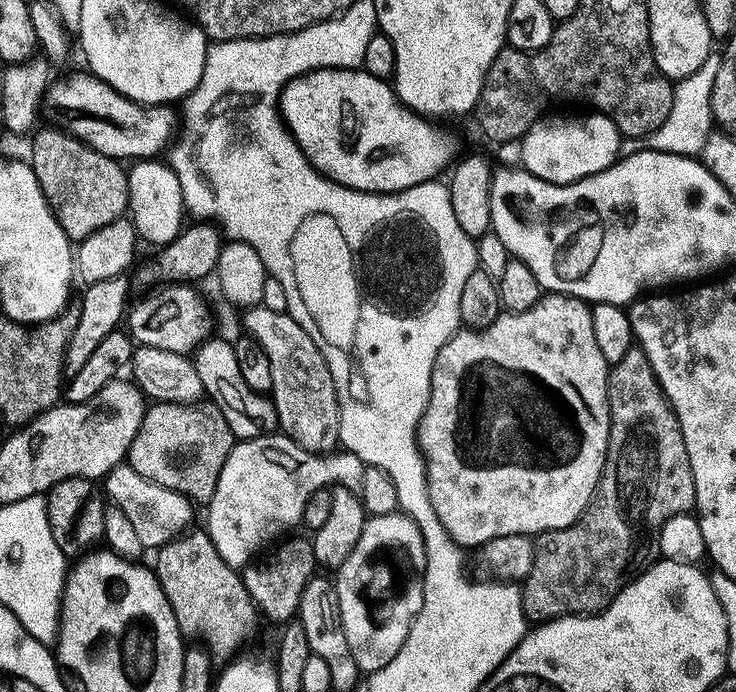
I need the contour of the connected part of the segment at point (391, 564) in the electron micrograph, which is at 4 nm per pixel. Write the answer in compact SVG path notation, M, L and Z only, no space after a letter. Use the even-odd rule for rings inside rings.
M403 514L371 517L362 530L354 554L346 558L346 562L338 569L337 576L340 577L334 580L346 642L350 642L350 654L354 654L354 662L358 662L361 673L386 670L386 666L398 658L402 646L406 646L406 638L422 610L425 574L426 546L416 523Z

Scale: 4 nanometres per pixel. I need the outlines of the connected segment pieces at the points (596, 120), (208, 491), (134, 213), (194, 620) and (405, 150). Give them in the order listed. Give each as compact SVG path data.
M587 114L581 120L560 120L557 124L540 124L529 127L522 141L522 168L532 176L542 178L551 184L575 184L591 176L602 174L621 159L620 143L622 137L618 126L608 116Z
M201 402L200 410L188 410L188 416L186 410L188 404L156 404L149 407L126 464L143 480L178 492L197 505L207 506L214 498L220 475L238 443L238 437L232 433L230 422L216 424L226 412L223 407L214 410L214 402Z
M153 158L131 165L128 172L128 203L130 219L141 239L147 243L149 240L152 244L158 244L157 246L167 246L182 233L180 223L186 217L186 209L179 176L167 163L159 164L160 162Z
M207 531L191 532L177 535L157 551L161 552L156 556L154 571L162 590L170 598L180 633L189 641L203 642L217 661L228 662L240 652L244 640L255 632L258 609L250 590L246 590L243 575L222 562L222 554L212 545Z
M325 68L322 72L309 72L307 76L300 76L292 80L284 87L284 92L280 96L280 115L285 124L288 125L289 132L296 139L296 144L302 150L304 157L311 162L316 171L327 180L332 180L335 184L346 186L355 192L373 192L390 196L394 192L405 192L419 184L431 184L437 179L436 176L448 163L451 165L457 159L456 144L440 128L435 128L431 119L419 116L418 113L412 112L404 103L400 101L396 94L396 89L387 80L374 78L369 72L363 70L349 70L346 68Z

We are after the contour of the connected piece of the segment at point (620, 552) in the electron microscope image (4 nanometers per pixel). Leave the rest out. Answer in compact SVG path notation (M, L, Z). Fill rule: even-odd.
M633 346L630 354L626 354L626 358L620 364L610 368L608 373L608 403L612 406L612 433L608 443L608 461L604 467L604 473L600 479L596 496L592 499L592 505L580 515L580 521L574 526L570 526L566 530L543 533L535 541L536 553L534 554L533 569L530 570L528 578L522 584L524 612L527 614L529 621L547 622L566 616L598 616L601 612L606 611L615 602L616 595L623 588L627 588L641 572L645 571L646 565L653 559L651 556L652 552L654 556L654 537L659 533L663 524L676 516L689 515L695 509L696 487L694 486L694 470L690 466L690 454L686 450L686 442L680 429L680 419L676 417L676 412L672 409L671 402L664 398L662 386L650 366L650 358L646 358L646 354L638 346Z

